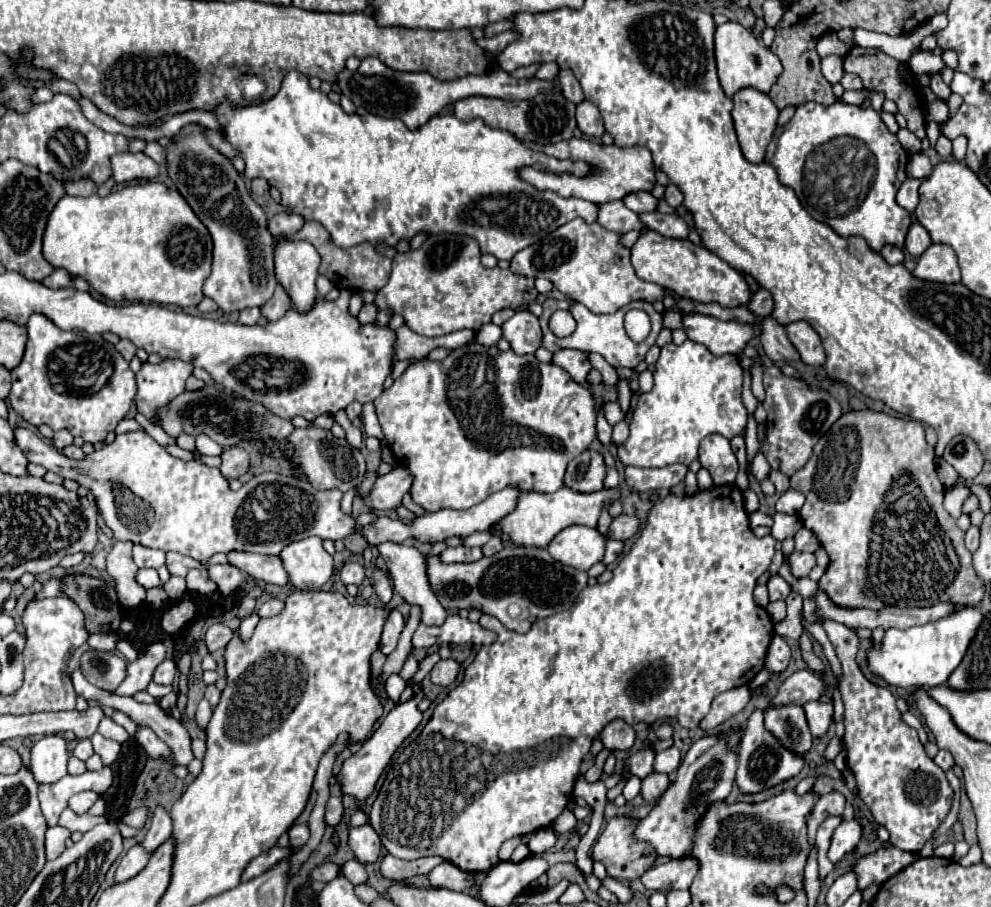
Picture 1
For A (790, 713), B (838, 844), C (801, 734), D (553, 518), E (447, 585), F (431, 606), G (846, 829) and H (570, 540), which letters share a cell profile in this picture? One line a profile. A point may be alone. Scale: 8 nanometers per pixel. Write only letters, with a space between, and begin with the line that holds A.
A C
B G
D
E
F
H

